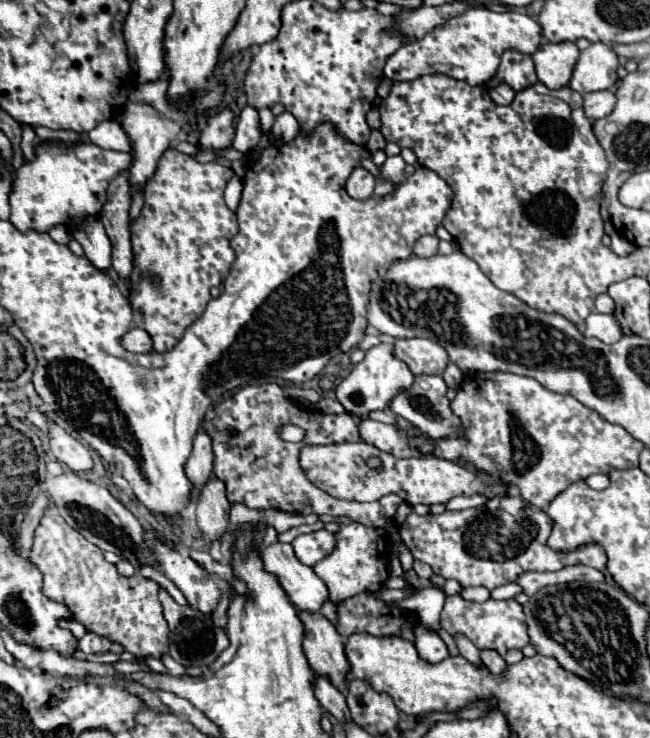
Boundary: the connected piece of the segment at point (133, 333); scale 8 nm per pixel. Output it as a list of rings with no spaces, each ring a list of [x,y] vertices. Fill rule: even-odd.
[[[135,327],[129,333],[125,333],[123,347],[131,353],[151,353],[153,351],[153,341],[151,341],[151,335],[145,329]]]

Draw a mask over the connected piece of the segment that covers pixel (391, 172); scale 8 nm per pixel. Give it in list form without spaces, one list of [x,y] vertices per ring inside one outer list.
[[[401,155],[387,157],[387,161],[381,167],[381,175],[393,183],[399,183],[405,179],[405,161]]]

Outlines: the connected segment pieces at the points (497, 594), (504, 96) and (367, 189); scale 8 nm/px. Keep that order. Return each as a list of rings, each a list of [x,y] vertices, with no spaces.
[[[511,583],[511,585],[501,585],[497,589],[491,591],[491,597],[493,599],[513,599],[517,593],[521,593],[523,589],[517,585],[517,583]]]
[[[497,85],[495,89],[489,91],[489,95],[497,105],[511,105],[511,101],[515,97],[515,91],[509,85]]]
[[[355,167],[347,179],[345,191],[349,193],[349,197],[363,201],[373,195],[373,187],[375,187],[375,177],[369,171],[365,171],[363,167]]]

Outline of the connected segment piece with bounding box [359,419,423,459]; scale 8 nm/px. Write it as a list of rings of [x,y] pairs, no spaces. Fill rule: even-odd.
[[[363,419],[359,425],[359,431],[361,431],[361,439],[365,443],[371,443],[381,451],[391,453],[397,459],[423,457],[423,453],[419,449],[409,445],[407,433],[397,429],[395,425],[385,425],[385,423],[377,423],[371,419]]]

